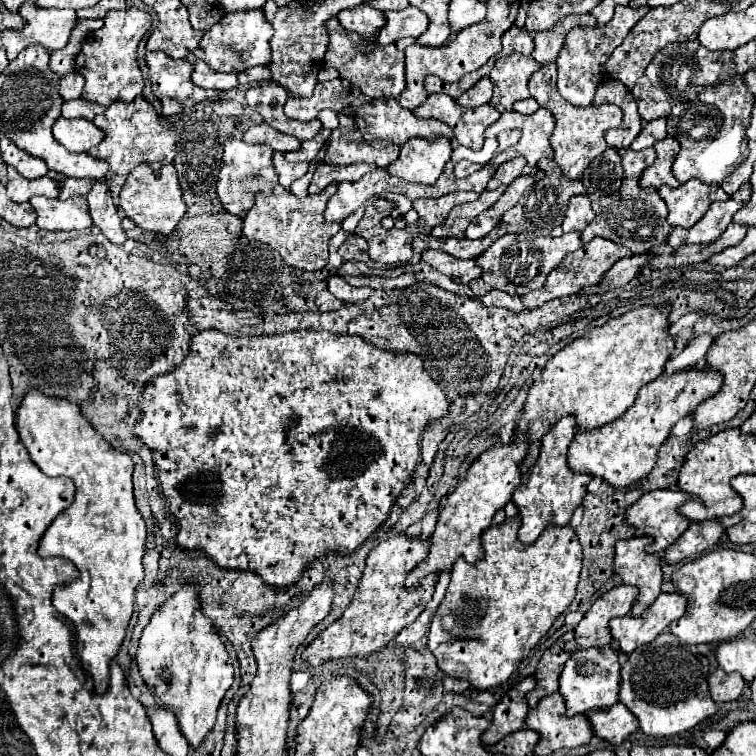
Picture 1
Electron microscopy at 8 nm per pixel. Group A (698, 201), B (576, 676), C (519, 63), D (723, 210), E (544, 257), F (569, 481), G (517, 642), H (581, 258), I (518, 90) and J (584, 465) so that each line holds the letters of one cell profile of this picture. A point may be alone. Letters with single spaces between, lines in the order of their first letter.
A
B
C I
D
E
F
G
H
J

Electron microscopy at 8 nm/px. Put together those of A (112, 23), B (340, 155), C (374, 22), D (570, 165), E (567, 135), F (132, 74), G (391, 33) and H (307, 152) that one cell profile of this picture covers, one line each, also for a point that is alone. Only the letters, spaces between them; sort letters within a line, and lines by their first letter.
A F
B
C
D E
G
H

